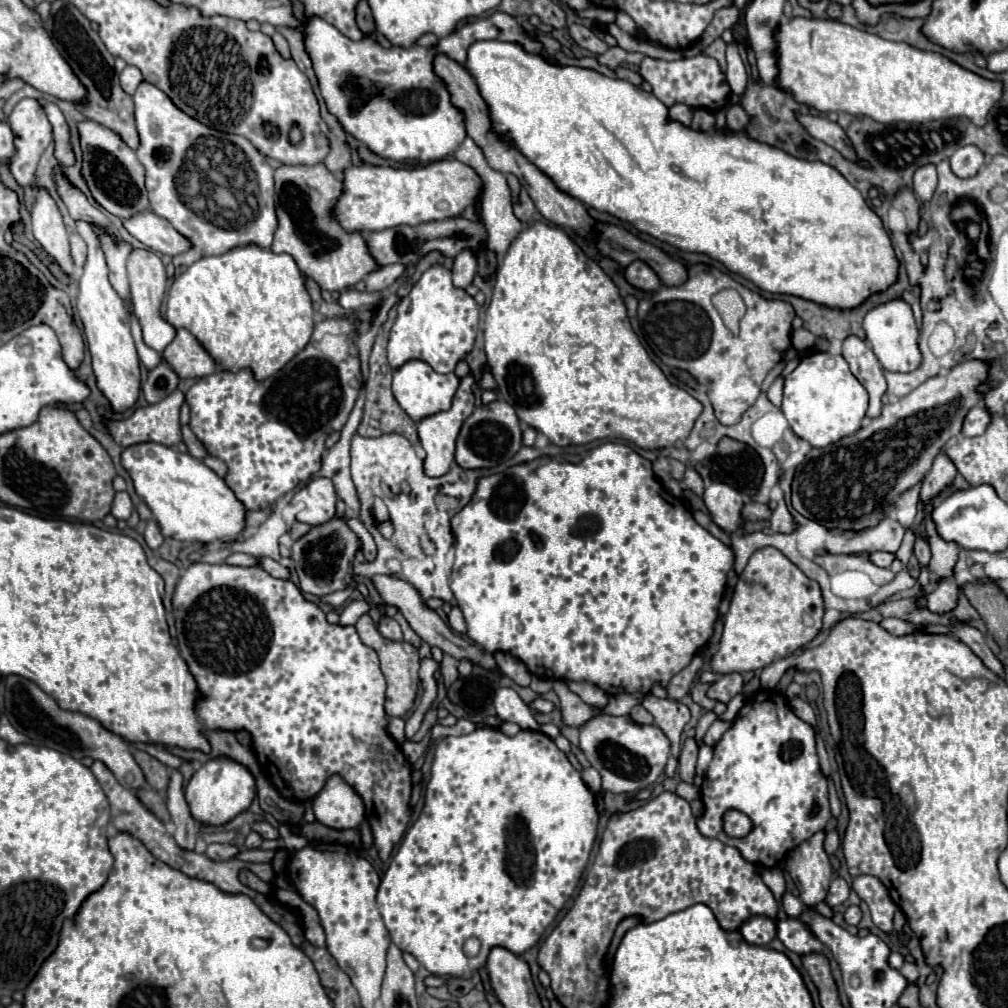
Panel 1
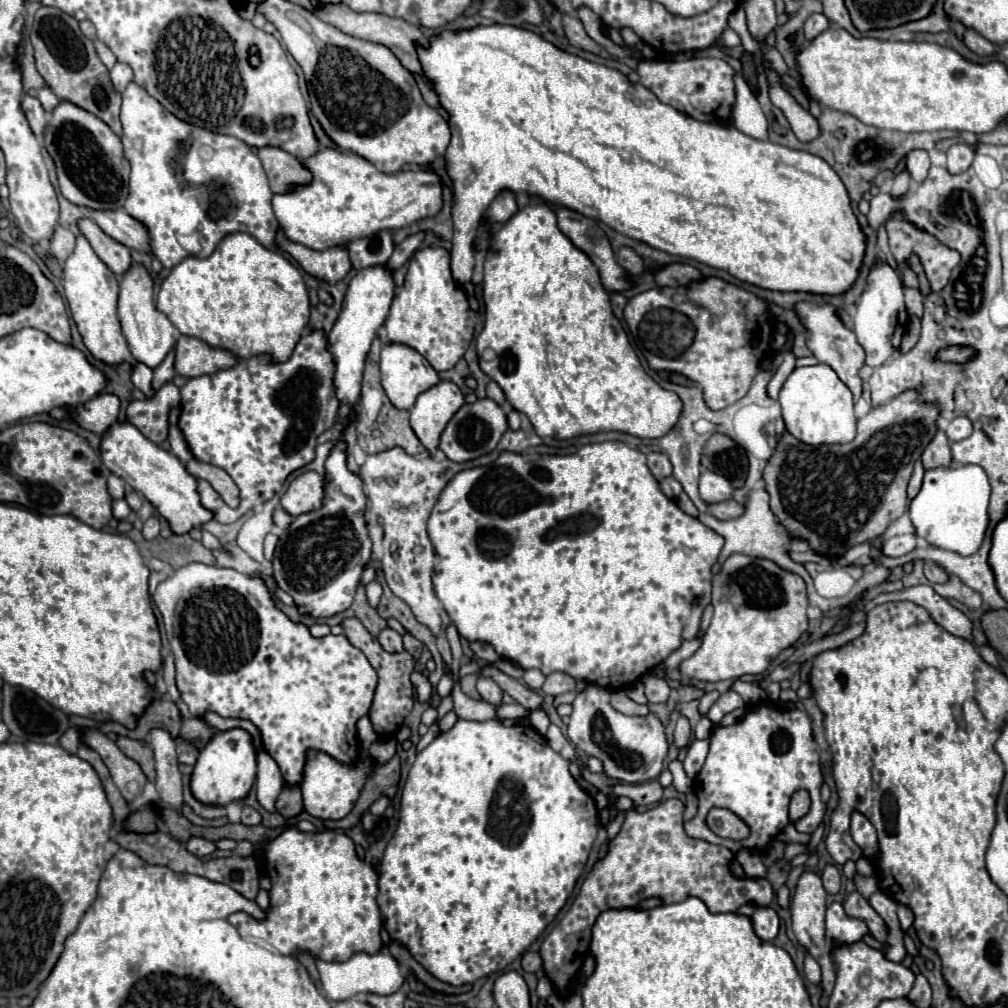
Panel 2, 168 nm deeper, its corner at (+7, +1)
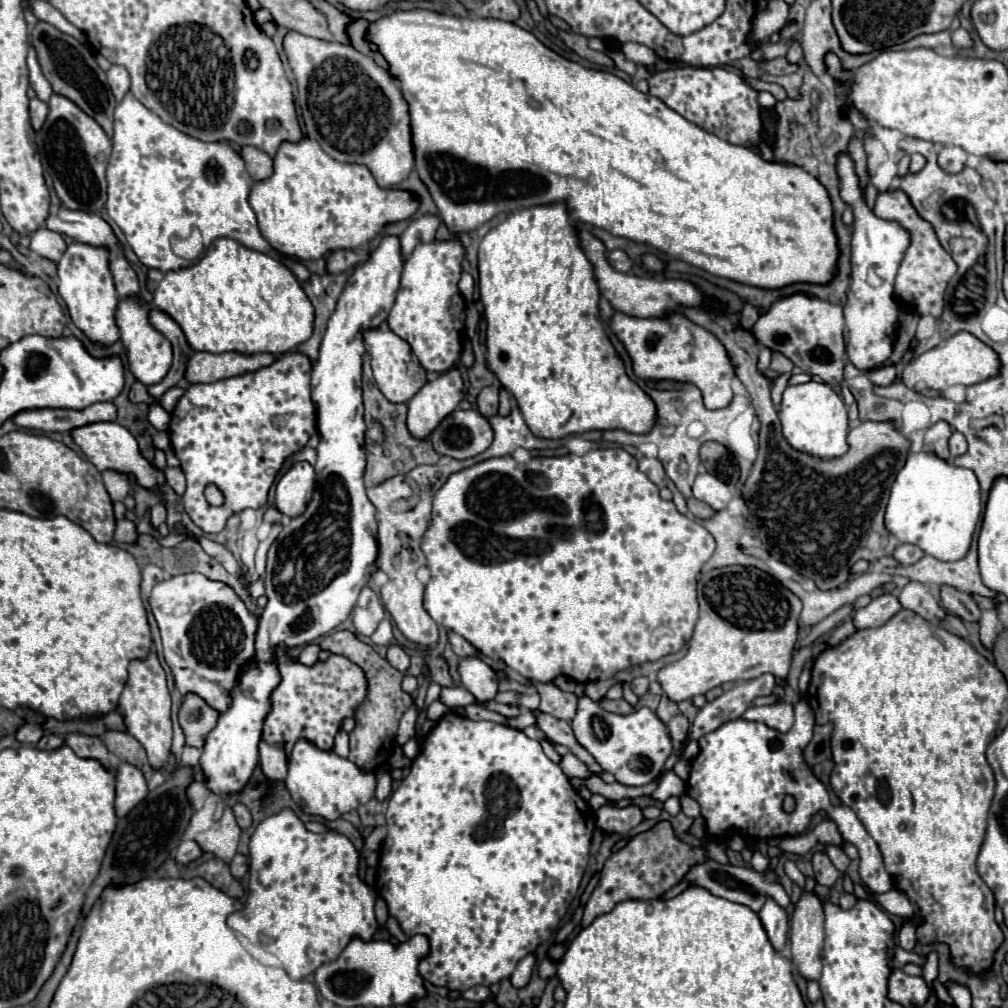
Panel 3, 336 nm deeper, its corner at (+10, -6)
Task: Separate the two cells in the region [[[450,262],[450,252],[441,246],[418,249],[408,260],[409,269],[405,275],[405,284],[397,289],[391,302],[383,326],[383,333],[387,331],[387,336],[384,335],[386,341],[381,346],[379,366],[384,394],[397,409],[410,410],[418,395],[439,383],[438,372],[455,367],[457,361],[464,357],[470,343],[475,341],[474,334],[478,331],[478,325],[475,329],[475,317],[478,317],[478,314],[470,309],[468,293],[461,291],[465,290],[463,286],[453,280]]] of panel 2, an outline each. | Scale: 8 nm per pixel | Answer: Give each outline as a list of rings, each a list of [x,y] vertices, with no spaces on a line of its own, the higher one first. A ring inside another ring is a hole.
[[[441,246],[418,249],[408,260],[409,269],[405,275],[405,284],[402,288],[397,289],[383,326],[383,333],[387,331],[387,336],[384,335],[386,341],[403,343],[403,345],[415,349],[438,372],[448,371],[448,369],[455,367],[457,361],[464,357],[470,343],[475,341],[474,334],[478,331],[478,325],[475,329],[475,317],[478,317],[478,314],[470,309],[468,293],[461,291],[465,290],[463,286],[453,280],[450,262],[450,252]]]
[[[385,341],[381,346],[379,366],[384,394],[391,404],[400,410],[410,410],[417,396],[429,387],[437,385],[440,380],[438,371],[435,371],[429,361],[415,349],[403,343]]]

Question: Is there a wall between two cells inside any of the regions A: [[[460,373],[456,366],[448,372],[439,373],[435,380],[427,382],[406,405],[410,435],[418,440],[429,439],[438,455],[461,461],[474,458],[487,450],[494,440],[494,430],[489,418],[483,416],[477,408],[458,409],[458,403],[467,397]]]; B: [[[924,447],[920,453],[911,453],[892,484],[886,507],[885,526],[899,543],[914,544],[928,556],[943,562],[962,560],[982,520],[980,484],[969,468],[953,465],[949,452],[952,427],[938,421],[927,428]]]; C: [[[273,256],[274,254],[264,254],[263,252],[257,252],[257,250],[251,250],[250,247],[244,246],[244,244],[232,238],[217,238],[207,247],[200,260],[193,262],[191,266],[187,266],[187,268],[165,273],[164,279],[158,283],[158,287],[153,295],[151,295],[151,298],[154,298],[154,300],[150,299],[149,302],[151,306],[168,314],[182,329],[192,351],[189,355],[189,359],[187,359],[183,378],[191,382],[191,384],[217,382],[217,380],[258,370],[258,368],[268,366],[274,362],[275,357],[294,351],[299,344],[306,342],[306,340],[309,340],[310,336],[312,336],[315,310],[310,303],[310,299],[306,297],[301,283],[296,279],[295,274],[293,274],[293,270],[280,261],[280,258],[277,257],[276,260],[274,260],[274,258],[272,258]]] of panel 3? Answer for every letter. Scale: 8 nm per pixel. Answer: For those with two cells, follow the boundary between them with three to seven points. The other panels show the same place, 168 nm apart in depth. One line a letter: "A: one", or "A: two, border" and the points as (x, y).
A: two, border (457, 408), (429, 434), (429, 438)
B: two, border (922, 451), (934, 453), (938, 457), (951, 462)
C: two, border (192, 352), (194, 350), (216, 353), (237, 351), (246, 354), (269, 352), (274, 357)

